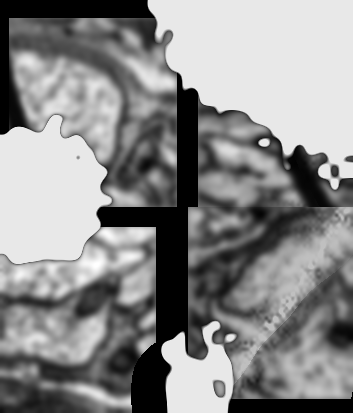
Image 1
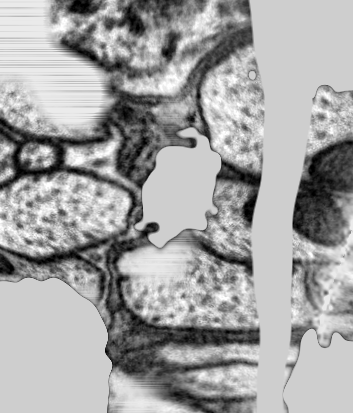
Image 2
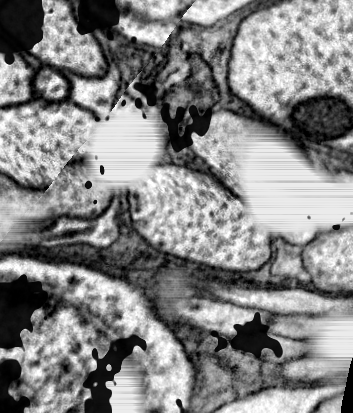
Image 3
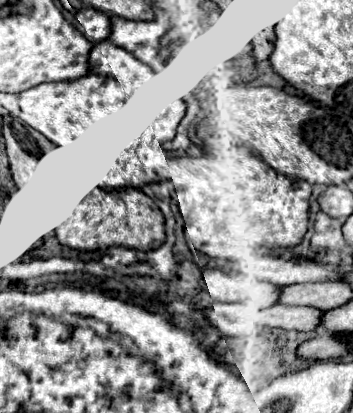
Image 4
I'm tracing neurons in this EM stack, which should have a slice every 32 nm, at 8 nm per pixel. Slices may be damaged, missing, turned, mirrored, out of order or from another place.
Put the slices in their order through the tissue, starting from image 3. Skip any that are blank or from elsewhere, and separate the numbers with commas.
3, 2, 4, 1

